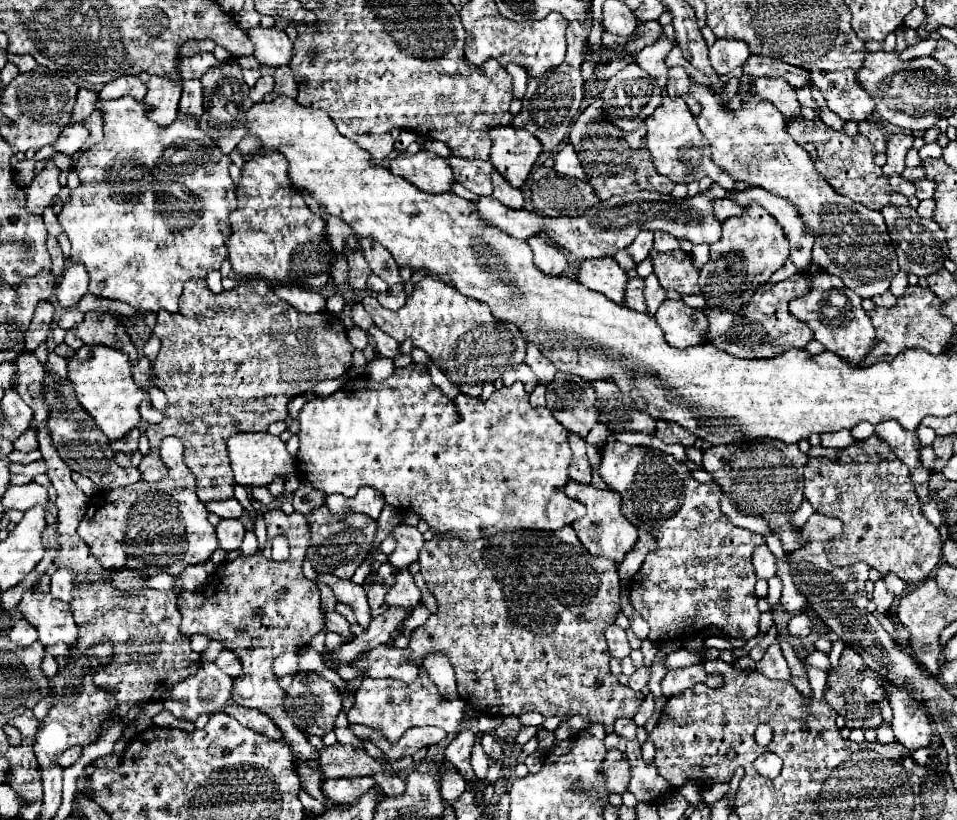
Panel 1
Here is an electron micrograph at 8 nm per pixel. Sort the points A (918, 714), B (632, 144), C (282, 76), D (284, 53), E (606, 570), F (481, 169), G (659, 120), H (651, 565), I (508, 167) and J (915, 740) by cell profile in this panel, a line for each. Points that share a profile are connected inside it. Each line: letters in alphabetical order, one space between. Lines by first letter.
A J
B
C
D
E
F
G
H
I

